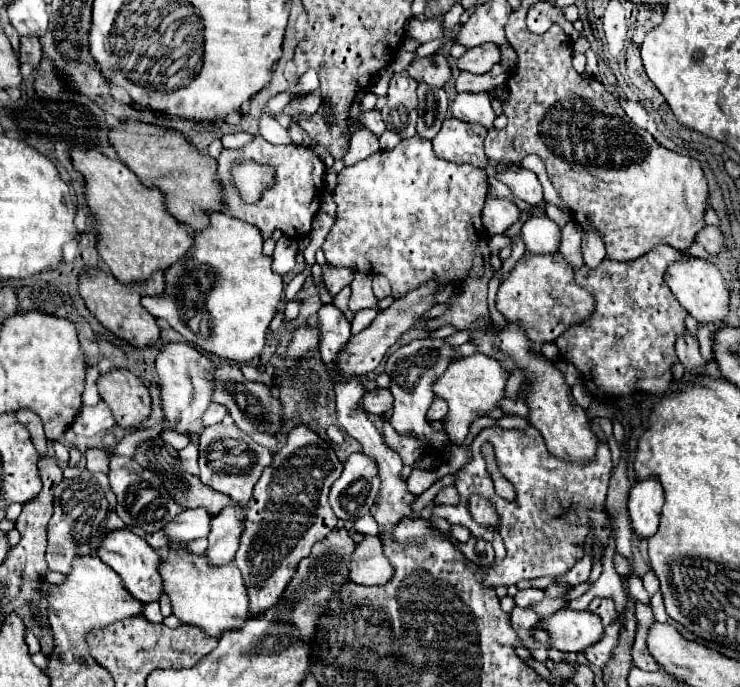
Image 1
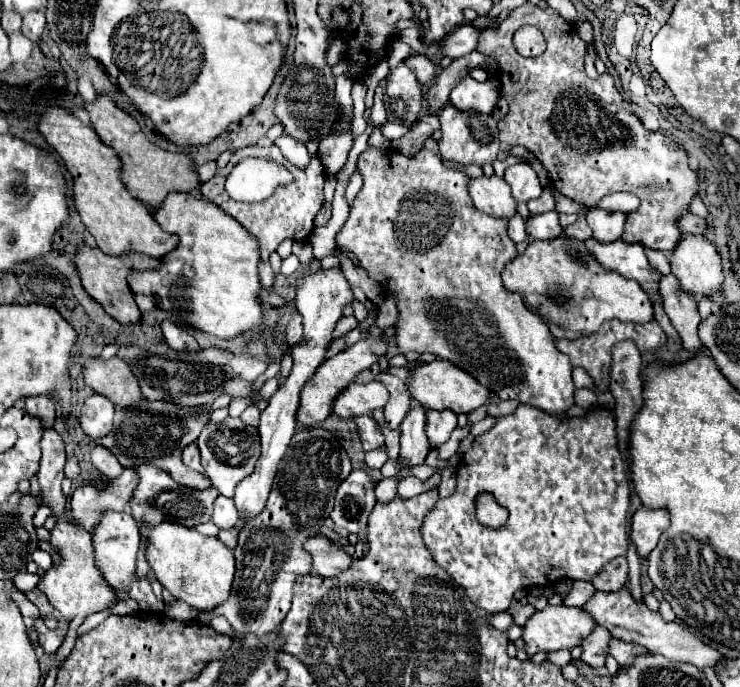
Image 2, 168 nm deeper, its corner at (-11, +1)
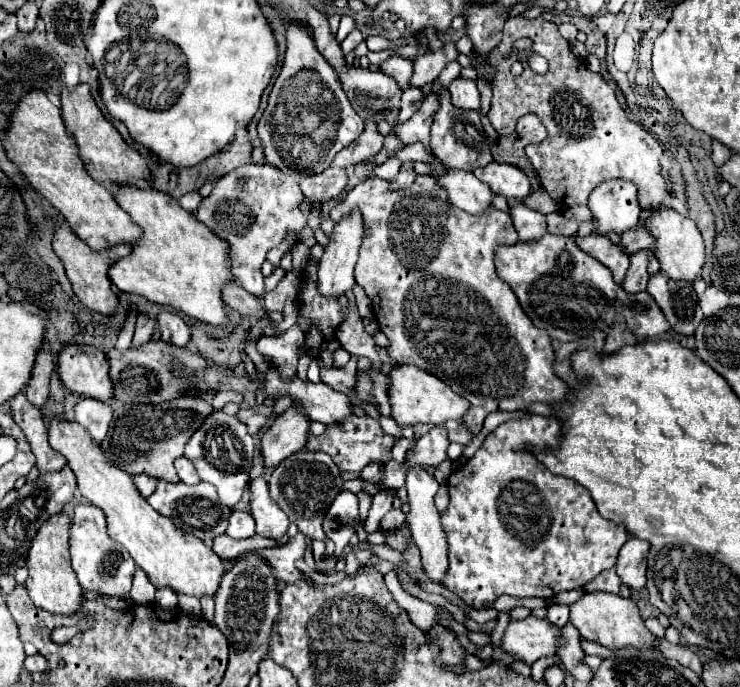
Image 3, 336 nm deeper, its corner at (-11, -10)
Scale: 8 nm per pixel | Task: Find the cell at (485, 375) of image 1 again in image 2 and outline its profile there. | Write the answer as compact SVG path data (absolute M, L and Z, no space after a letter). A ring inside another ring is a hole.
M431 360L431 362L423 362L417 368L413 368L409 372L407 390L411 398L419 402L423 408L451 410L455 414L469 414L475 408L483 406L489 398L487 388L479 386L477 380L471 380L471 376L467 376L467 372L463 372L461 368L453 368L453 364L449 364L447 360Z

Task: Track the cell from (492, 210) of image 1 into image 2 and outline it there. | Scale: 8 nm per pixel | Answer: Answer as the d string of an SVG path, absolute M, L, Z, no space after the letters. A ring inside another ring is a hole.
M479 176L471 178L469 184L469 196L477 210L495 216L495 218L511 218L515 210L515 200L507 188L507 182L499 176Z

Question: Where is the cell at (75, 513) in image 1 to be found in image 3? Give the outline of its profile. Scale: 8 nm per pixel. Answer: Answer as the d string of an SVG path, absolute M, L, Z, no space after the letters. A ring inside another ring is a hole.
M133 475L133 483L135 483L135 487L139 489L139 493L143 497L149 497L153 493L153 489L155 489L157 479L153 479L149 475Z

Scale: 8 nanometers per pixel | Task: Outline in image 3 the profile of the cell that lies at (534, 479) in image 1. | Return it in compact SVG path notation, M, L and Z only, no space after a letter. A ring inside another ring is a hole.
M531 415L531 417L525 417L525 419L511 419L507 423L501 423L495 431L491 431L485 439L483 439L483 445L477 449L477 453L467 461L463 463L461 469L453 471L449 481L447 481L447 487L449 487L449 507L441 513L441 527L443 527L443 533L447 537L447 545L449 545L449 569L447 569L447 575L443 577L443 585L449 587L453 593L457 593L469 607L475 607L475 609L487 609L491 607L497 597L501 595L511 595L511 597L543 597L543 599L551 599L555 595L559 595L561 591L571 591L571 589L577 589L577 587L583 587L585 583L589 583L591 579L595 579L601 571L605 569L611 569L615 567L615 561L617 561L617 553L621 549L621 545L629 539L629 533L627 529L621 525L621 523L615 523L615 521L609 521L609 519L603 519L589 495L589 491L585 487L581 487L579 483L567 479L567 477L561 477L561 475L553 475L543 463L539 463L539 459L535 457L535 453L529 451L529 447L545 447L549 451L555 451L559 447L563 439L563 423L555 417L541 417L541 415Z

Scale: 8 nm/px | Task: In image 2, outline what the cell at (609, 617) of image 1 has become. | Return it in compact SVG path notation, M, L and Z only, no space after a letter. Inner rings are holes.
M621 588L617 592L601 592L597 590L585 604L583 610L591 614L591 618L599 624L605 626L613 638L623 640L623 642L633 642L643 646L651 654L661 654L667 660L675 662L689 662L695 664L699 670L707 666L715 666L723 656L713 650L711 646L703 644L695 634L691 634L687 628L676 622L665 622L658 612L653 612L645 606L643 600L635 600L633 594L627 588Z

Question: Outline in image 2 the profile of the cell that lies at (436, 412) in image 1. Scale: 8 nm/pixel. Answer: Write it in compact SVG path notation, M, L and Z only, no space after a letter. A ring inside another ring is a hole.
M427 412L425 434L433 448L439 448L443 442L447 442L455 426L457 416L453 412Z

